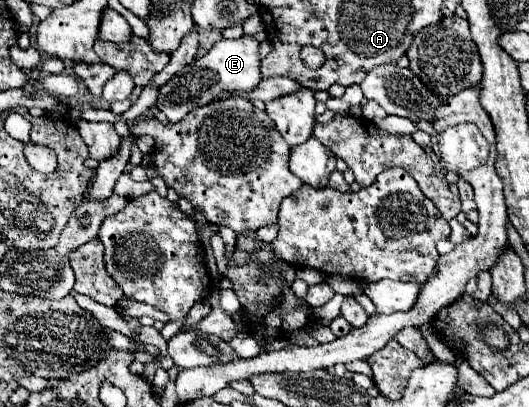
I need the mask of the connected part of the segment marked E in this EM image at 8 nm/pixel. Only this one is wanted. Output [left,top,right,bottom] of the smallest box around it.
[157,36,261,122]

